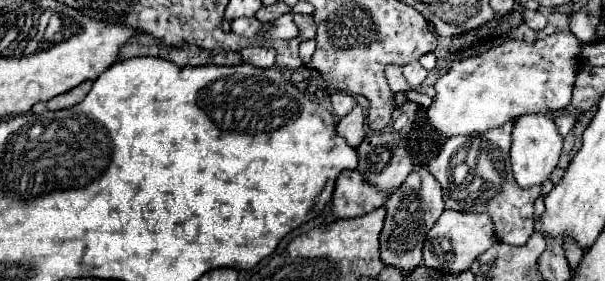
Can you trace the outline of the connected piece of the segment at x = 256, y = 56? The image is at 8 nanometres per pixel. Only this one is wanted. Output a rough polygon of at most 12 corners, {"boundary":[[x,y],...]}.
{"boundary":[[243,48],[245,64],[257,68],[275,66],[273,48]]}

